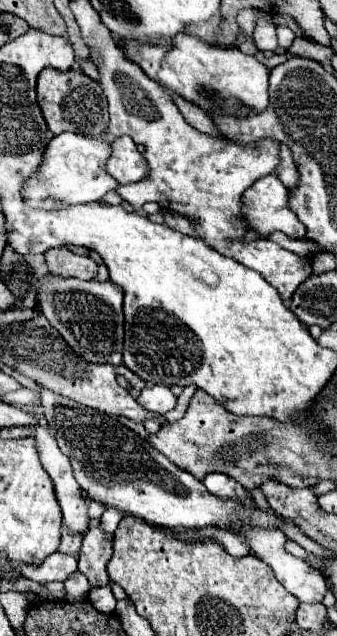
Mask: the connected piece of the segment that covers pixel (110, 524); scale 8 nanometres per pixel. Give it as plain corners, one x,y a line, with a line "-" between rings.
106,509
104,513
102,513
102,529
106,529
108,533
114,533
116,531
116,527
118,527
118,523
120,523
120,519
122,519
122,511
118,511
118,509

